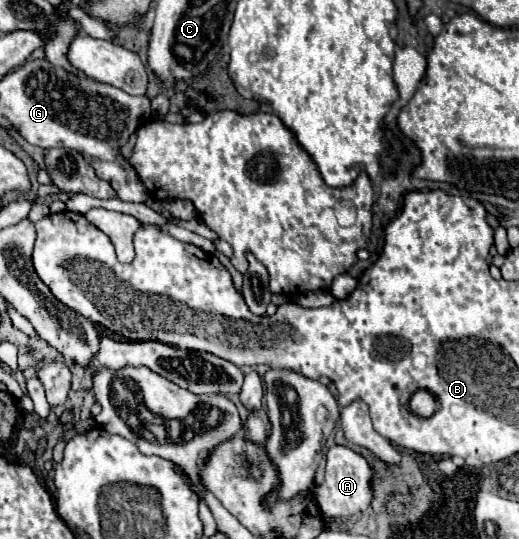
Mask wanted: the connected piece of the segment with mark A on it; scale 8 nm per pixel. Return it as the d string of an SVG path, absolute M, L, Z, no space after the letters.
M334 444L326 452L326 474L324 482L320 484L318 490L314 490L314 500L322 512L324 518L342 518L342 516L354 516L364 512L372 500L374 500L374 490L372 490L372 480L374 480L374 468L372 464L360 454L354 452L348 446Z

